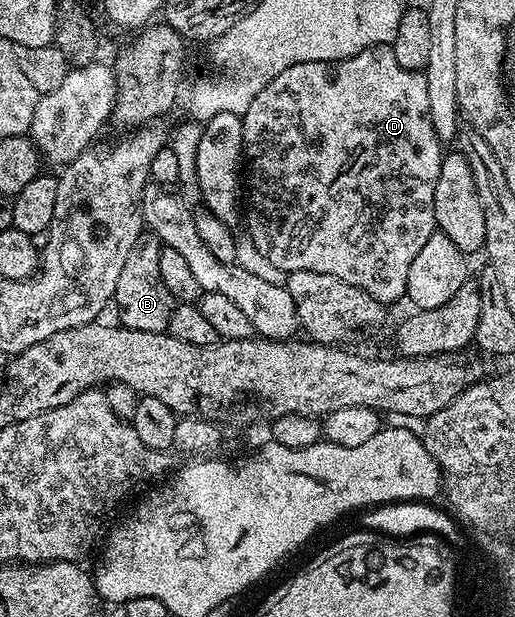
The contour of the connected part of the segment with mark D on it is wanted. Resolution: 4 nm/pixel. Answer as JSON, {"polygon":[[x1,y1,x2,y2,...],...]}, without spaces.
{"polygon":[[376,44,359,54,348,56,345,60,324,60,323,62,299,62,298,64,292,64,287,66,287,70,283,70,275,78,271,78,271,82,267,82,263,86,263,90,259,90,259,94,255,94,251,106,247,106,244,116,241,117,243,142,245,143,243,160,247,165,247,180,249,176,250,212,247,236,248,239,255,242,255,246,259,246,259,254,263,254,263,258,267,258,272,264,279,266,279,270,283,270,287,274,298,272,299,270,315,270,319,274,331,274,351,286,359,286,359,290,371,294,371,298,375,298,380,304,386,306,392,306,397,299,402,299,405,296,407,274,411,271,411,262,415,262,415,254,419,254,419,250,423,250,424,244,427,243,427,238,431,238,431,234,437,231,437,223,435,222,435,182,439,182,439,166,441,165,443,155,443,145,440,138,435,134,435,126,429,113,430,106,431,98,428,97,427,78,424,71,412,72,411,70,403,70,403,66,399,66,393,49,388,44]]}

